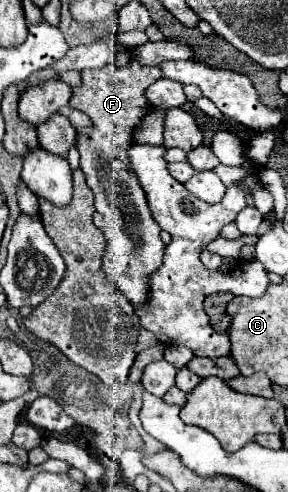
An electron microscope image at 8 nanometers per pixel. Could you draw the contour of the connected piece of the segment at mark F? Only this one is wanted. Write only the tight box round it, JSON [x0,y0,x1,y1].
[70,61,164,305]

